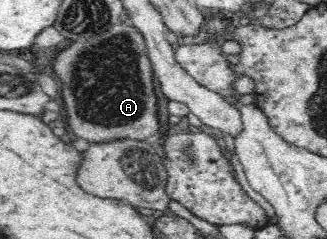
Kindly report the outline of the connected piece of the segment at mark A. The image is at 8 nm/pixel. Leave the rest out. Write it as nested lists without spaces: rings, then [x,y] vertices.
[[[120,25],[109,26],[107,32],[98,33],[86,41],[78,41],[70,45],[64,53],[58,55],[54,65],[64,93],[65,111],[69,131],[73,137],[85,139],[90,144],[104,145],[116,141],[145,142],[149,137],[157,135],[159,121],[157,120],[157,105],[152,80],[153,68],[150,59],[146,57],[146,47],[135,27]]]

